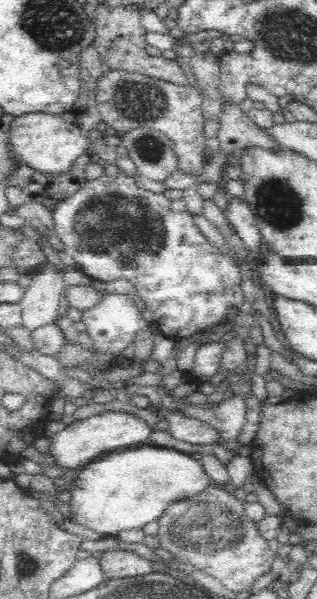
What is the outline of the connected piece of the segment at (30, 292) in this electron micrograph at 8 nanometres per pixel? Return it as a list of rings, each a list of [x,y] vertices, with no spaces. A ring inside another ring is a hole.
[[[51,262],[43,263],[39,271],[32,275],[31,283],[20,299],[22,327],[33,332],[53,323],[53,319],[59,314],[59,297],[63,287],[63,271]]]

